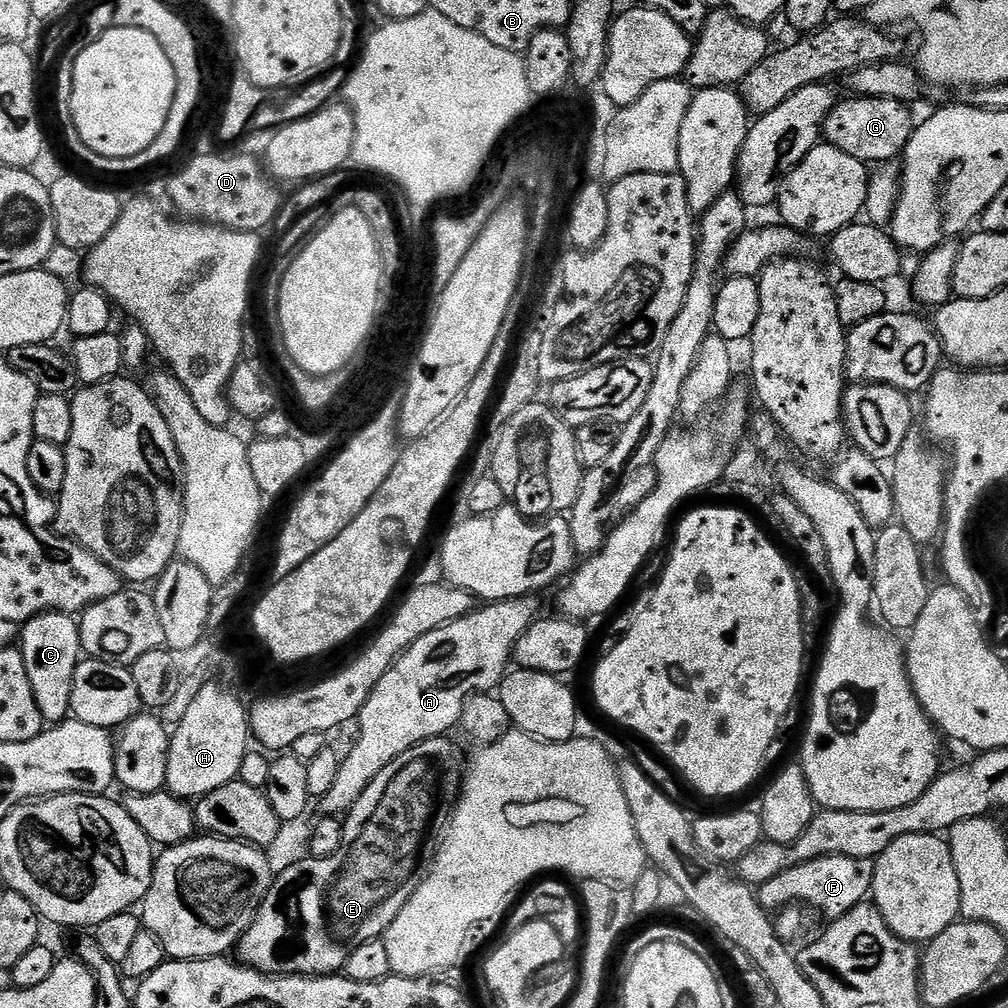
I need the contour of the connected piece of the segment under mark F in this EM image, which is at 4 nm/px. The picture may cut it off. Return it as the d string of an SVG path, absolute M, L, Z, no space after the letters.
M845 856L814 858L810 862L794 866L790 870L782 870L782 874L774 874L774 878L770 878L770 882L759 885L756 900L769 914L776 914L781 909L792 905L807 906L806 904L809 904L810 907L817 908L825 916L825 921L831 922L842 918L847 912L854 910L854 906L863 904L869 899L875 869L875 863L866 858L846 858Z

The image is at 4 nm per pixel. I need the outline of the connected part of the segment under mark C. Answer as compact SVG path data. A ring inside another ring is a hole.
M40 612L34 618L24 621L18 632L18 647L26 662L26 674L30 678L34 702L38 704L44 721L69 719L74 670L82 659L79 623L66 612Z

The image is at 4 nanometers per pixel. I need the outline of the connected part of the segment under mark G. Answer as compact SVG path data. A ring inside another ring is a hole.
M857 96L847 99L841 99L830 110L822 129L823 139L850 154L850 158L858 158L869 166L884 166L892 162L895 156L896 159L903 157L904 147L912 137L913 109L894 98Z

